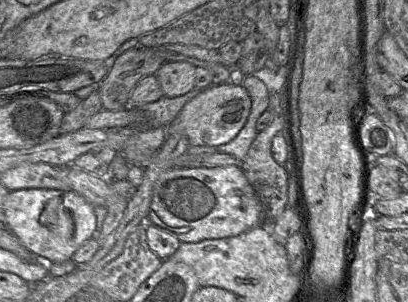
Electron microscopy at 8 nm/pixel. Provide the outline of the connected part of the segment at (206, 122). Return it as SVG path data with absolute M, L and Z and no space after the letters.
M230 81L220 85L211 85L199 92L187 102L178 116L174 119L176 124L182 126L184 134L188 137L191 146L218 147L233 140L244 127L251 111L251 99L247 90L238 81Z

